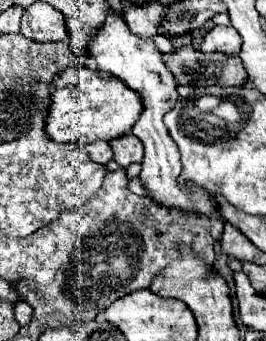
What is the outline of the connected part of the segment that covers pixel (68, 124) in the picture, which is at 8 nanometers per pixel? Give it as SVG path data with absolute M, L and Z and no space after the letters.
M66 68L52 80L52 104L48 106L46 132L56 142L94 142L114 140L132 132L136 118L142 112L142 102L136 92L126 88L118 78L100 76L90 68Z

